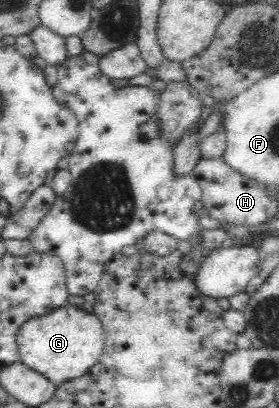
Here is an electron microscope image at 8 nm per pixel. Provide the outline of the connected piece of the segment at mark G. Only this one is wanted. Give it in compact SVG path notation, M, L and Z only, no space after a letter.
M67 303L48 313L30 317L17 333L20 361L49 378L54 385L81 377L98 363L105 346L105 333L96 314Z

